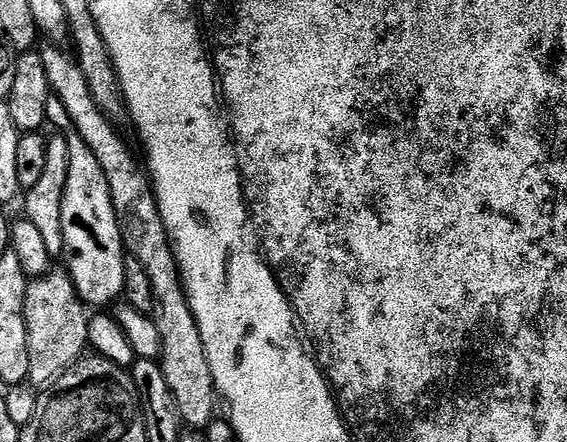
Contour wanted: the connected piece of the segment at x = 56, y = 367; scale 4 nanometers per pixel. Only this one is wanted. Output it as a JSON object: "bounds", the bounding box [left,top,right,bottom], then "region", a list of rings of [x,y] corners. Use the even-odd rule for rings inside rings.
{"bounds":[23,270,89,389],"region":[[[48,270],[47,274],[32,278],[23,297],[23,312],[29,337],[28,380],[39,389],[46,388],[57,376],[69,368],[88,350],[87,325],[89,311],[75,291],[66,270]]]}

